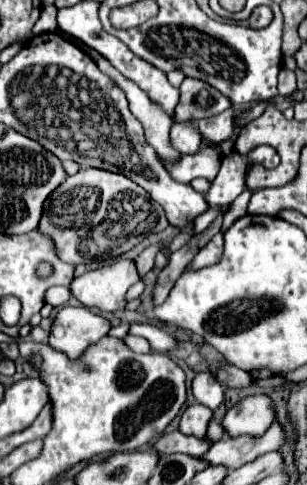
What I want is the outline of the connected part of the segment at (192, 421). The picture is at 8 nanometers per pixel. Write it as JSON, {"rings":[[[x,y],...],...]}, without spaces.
{"rings":[[[200,403],[190,405],[180,417],[180,431],[194,437],[204,437],[208,429],[208,421],[212,419],[212,411]]]}

